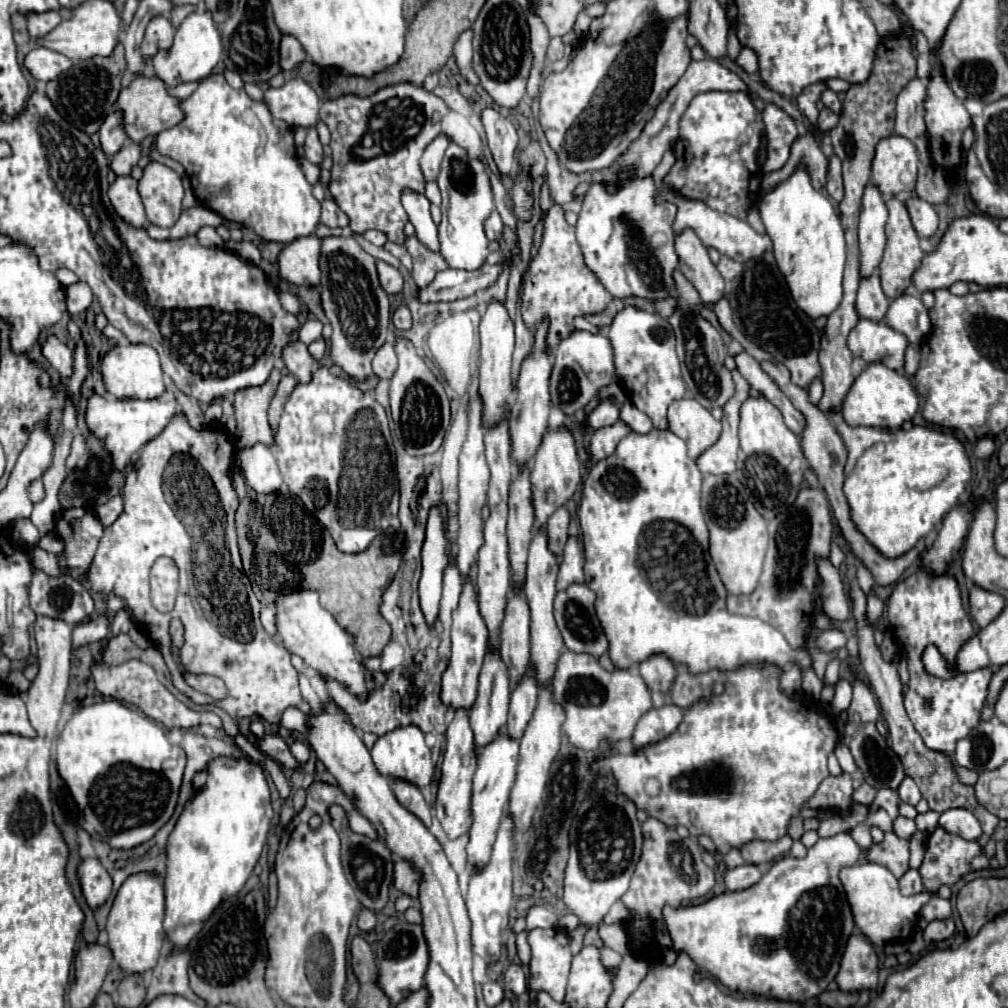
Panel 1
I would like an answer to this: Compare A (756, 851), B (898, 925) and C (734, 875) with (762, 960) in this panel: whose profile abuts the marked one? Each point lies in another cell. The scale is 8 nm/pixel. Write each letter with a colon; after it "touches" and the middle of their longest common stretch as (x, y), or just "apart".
A: touches (778, 858)
B: touches (845, 892)
C: touches (750, 885)

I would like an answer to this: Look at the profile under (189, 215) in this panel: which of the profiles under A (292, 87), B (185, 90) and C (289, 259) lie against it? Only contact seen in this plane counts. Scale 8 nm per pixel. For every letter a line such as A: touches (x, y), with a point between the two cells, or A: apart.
A: apart
B: apart
C: apart

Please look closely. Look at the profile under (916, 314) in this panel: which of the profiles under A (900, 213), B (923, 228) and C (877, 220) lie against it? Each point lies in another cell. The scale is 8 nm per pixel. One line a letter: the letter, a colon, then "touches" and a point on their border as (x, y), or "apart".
A: touches (899, 295)
B: apart
C: apart

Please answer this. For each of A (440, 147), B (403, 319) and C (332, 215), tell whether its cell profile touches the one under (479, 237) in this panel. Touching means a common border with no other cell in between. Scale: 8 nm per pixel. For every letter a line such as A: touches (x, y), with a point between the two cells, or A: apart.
A: touches (441, 161)
B: apart
C: apart

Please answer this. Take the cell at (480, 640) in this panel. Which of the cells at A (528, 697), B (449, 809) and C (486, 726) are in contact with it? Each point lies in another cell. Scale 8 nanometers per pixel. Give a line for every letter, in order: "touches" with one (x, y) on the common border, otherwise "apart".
A: apart
B: touches (461, 708)
C: touches (478, 679)

